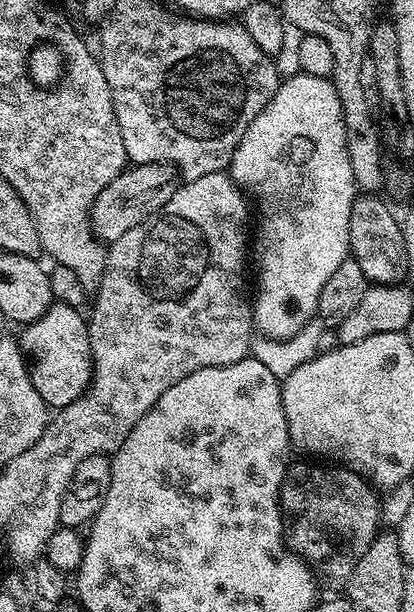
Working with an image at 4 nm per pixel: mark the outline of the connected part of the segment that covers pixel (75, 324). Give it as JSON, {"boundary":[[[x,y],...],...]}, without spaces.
{"boundary":[[[52,302],[51,308],[41,317],[37,317],[37,321],[26,324],[20,331],[23,332],[18,332],[17,335],[19,349],[23,353],[23,358],[27,360],[33,389],[41,393],[48,408],[58,409],[82,397],[91,383],[91,338],[87,332],[87,319],[84,312],[77,307]]]}

